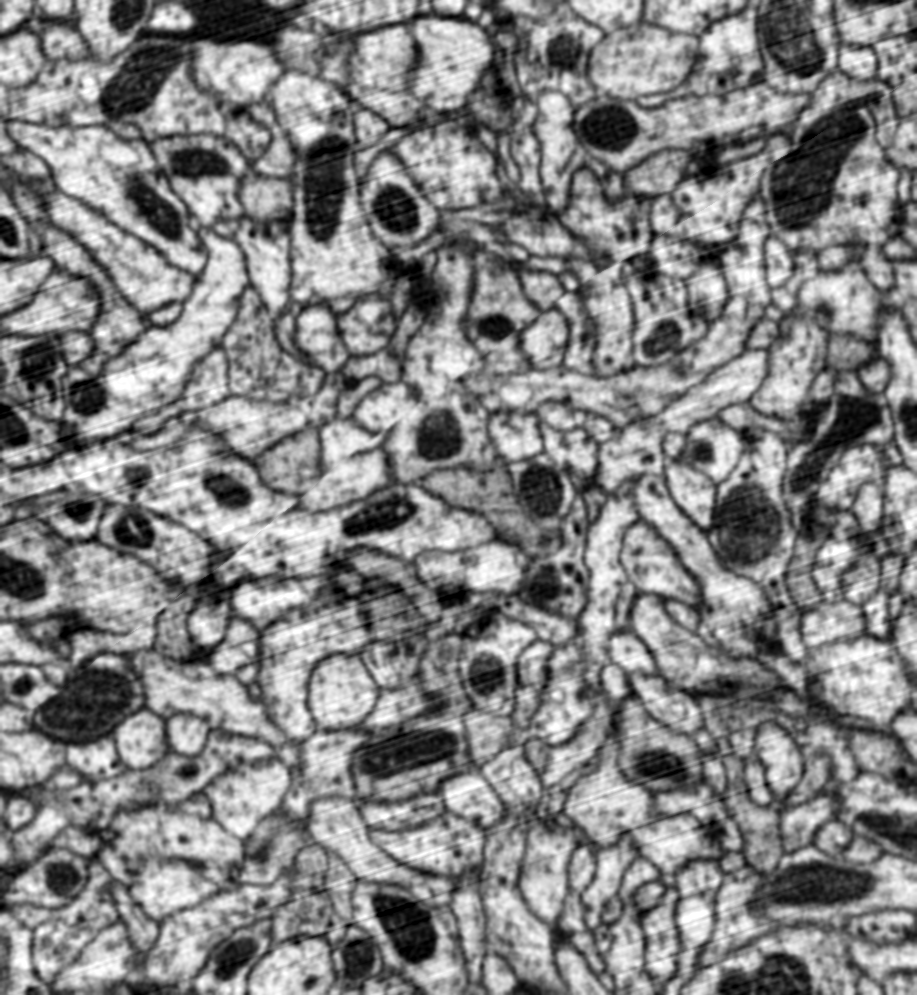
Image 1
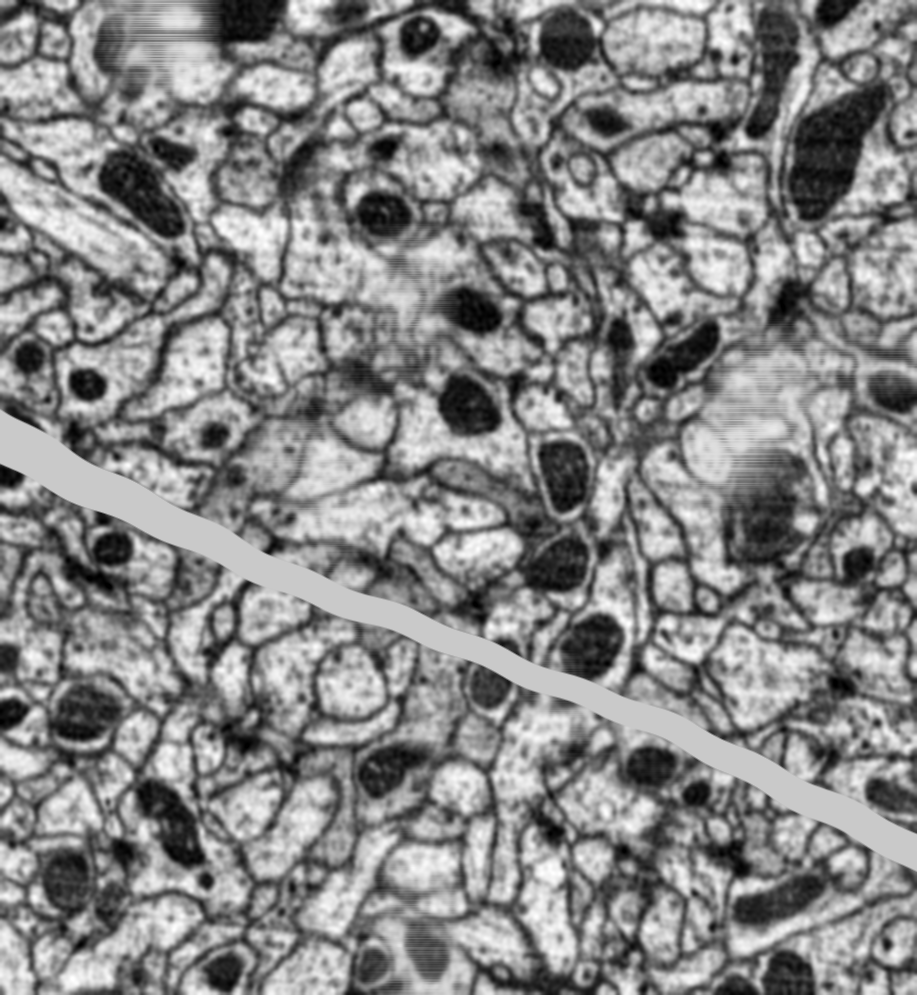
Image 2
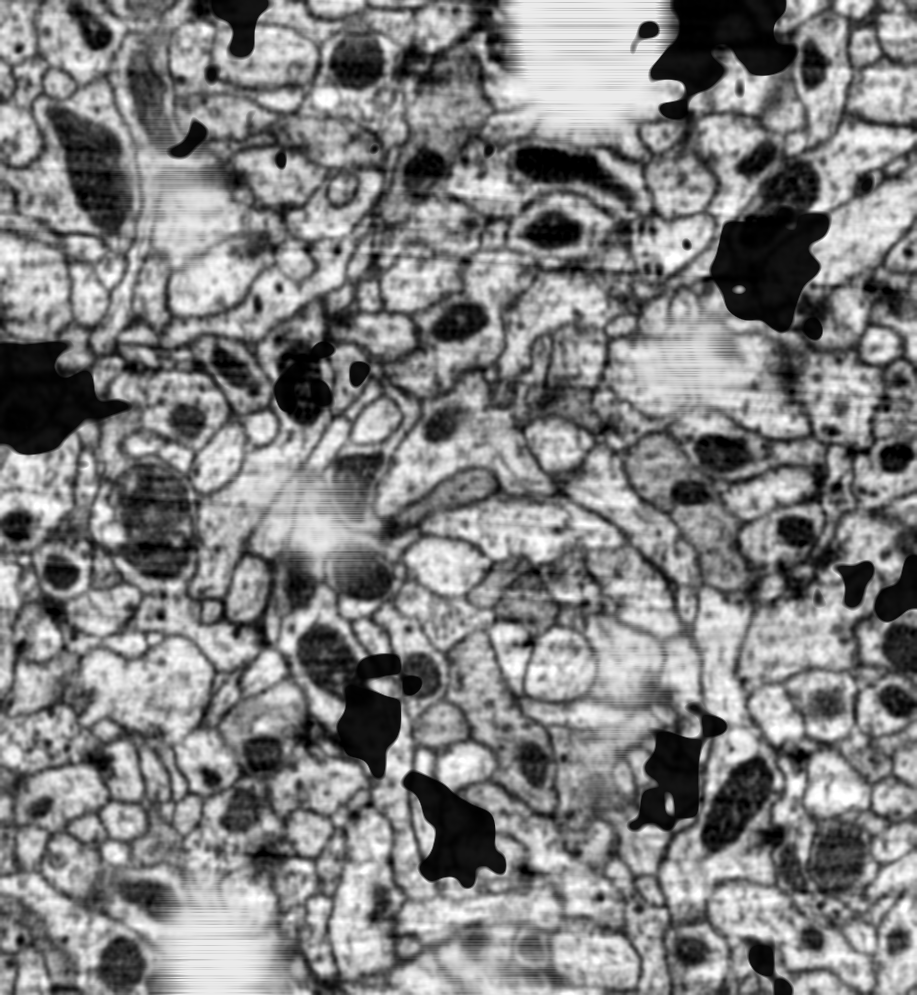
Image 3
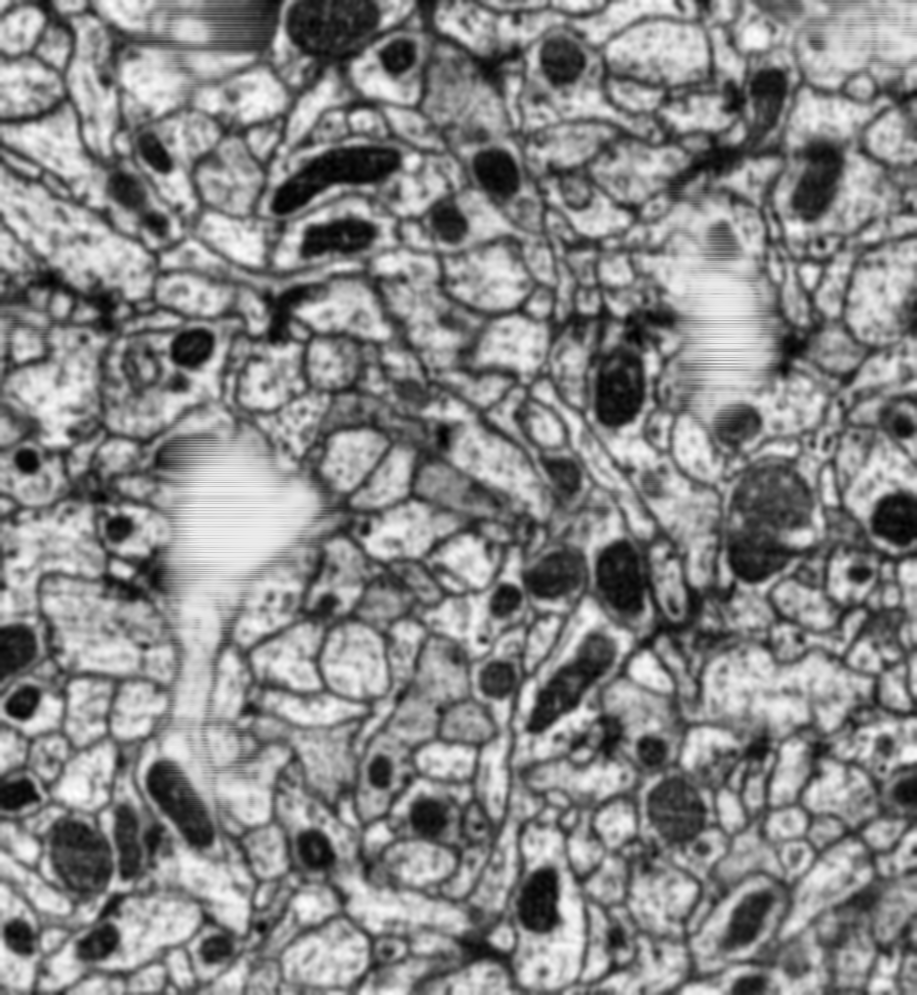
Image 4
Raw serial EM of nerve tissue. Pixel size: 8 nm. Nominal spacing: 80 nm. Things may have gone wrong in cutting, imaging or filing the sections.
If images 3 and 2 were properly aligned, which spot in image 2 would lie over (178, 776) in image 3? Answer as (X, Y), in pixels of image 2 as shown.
(732, 790)

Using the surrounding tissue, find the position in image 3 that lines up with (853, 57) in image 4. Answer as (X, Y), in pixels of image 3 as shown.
(63, 57)

